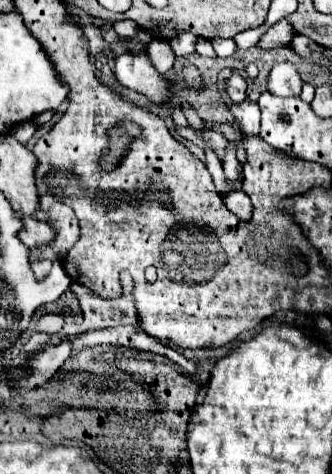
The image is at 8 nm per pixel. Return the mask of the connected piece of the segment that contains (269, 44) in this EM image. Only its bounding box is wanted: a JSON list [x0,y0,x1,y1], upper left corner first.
[257,18,295,50]

